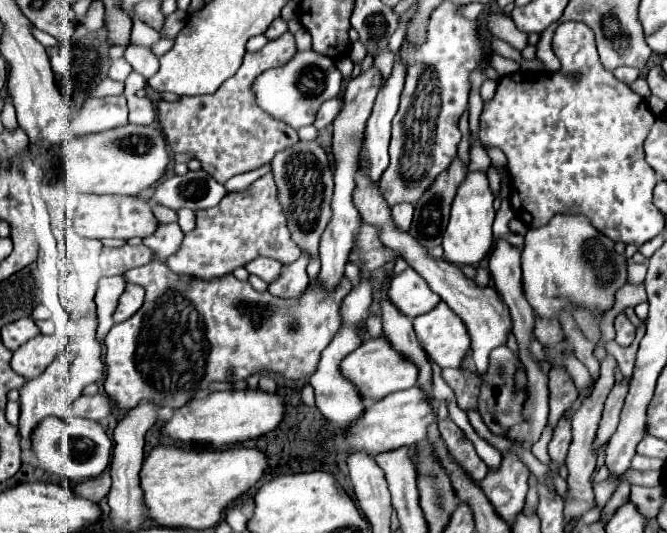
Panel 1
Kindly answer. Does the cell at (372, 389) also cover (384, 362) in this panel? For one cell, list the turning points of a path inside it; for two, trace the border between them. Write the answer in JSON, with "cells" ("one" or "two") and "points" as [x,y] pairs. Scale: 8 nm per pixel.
{"cells":"one","points":[[379,376]]}

